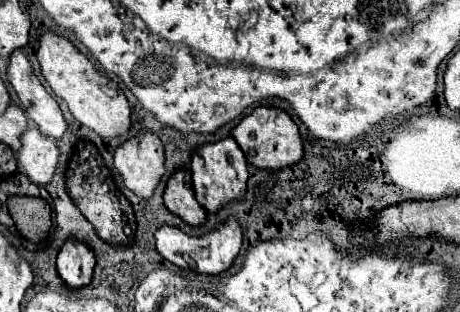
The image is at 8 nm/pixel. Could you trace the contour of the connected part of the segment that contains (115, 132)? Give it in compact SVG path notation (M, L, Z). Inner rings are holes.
M44 33L40 37L40 49L36 55L42 65L44 79L48 81L52 91L66 101L70 113L78 123L96 131L100 137L104 137L104 141L128 133L132 119L130 119L130 107L124 93L114 81L100 75L96 67L68 39L54 33Z

